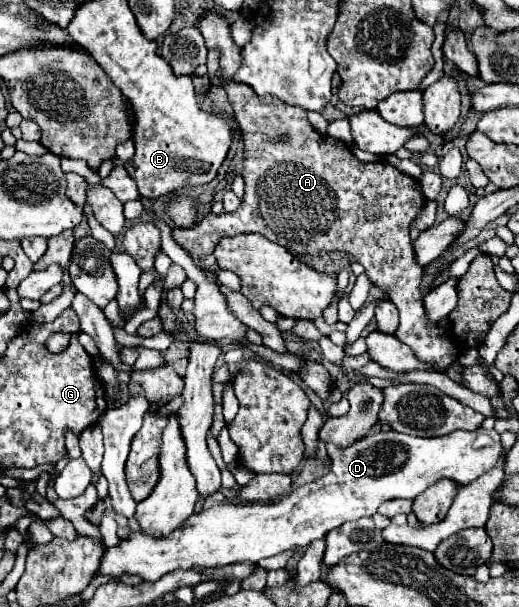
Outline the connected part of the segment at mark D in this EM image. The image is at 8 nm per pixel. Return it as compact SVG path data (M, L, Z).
M395 430L389 432L375 432L367 434L365 438L357 440L351 448L337 448L332 443L325 444L328 455L333 458L331 470L319 478L313 480L305 486L299 486L291 494L277 498L275 502L265 502L265 504L219 504L207 510L201 510L199 514L193 514L183 522L181 528L173 530L165 538L153 538L141 532L133 532L129 540L121 540L115 548L107 548L97 576L101 574L111 574L119 578L123 572L129 574L139 574L147 582L159 580L163 574L173 572L173 570L189 570L189 568L209 568L209 566L227 566L235 562L259 562L261 558L269 558L275 554L281 554L291 548L305 548L309 542L325 538L329 530L339 528L343 522L357 520L363 516L373 516L377 508L393 498L409 498L413 500L417 494L421 494L425 488L435 484L439 478L449 478L455 480L457 484L469 484L477 476L485 474L495 466L495 462L501 456L501 440L495 430L473 430L473 432L463 432L455 430L447 436L441 438L415 438L409 434L399 434Z

